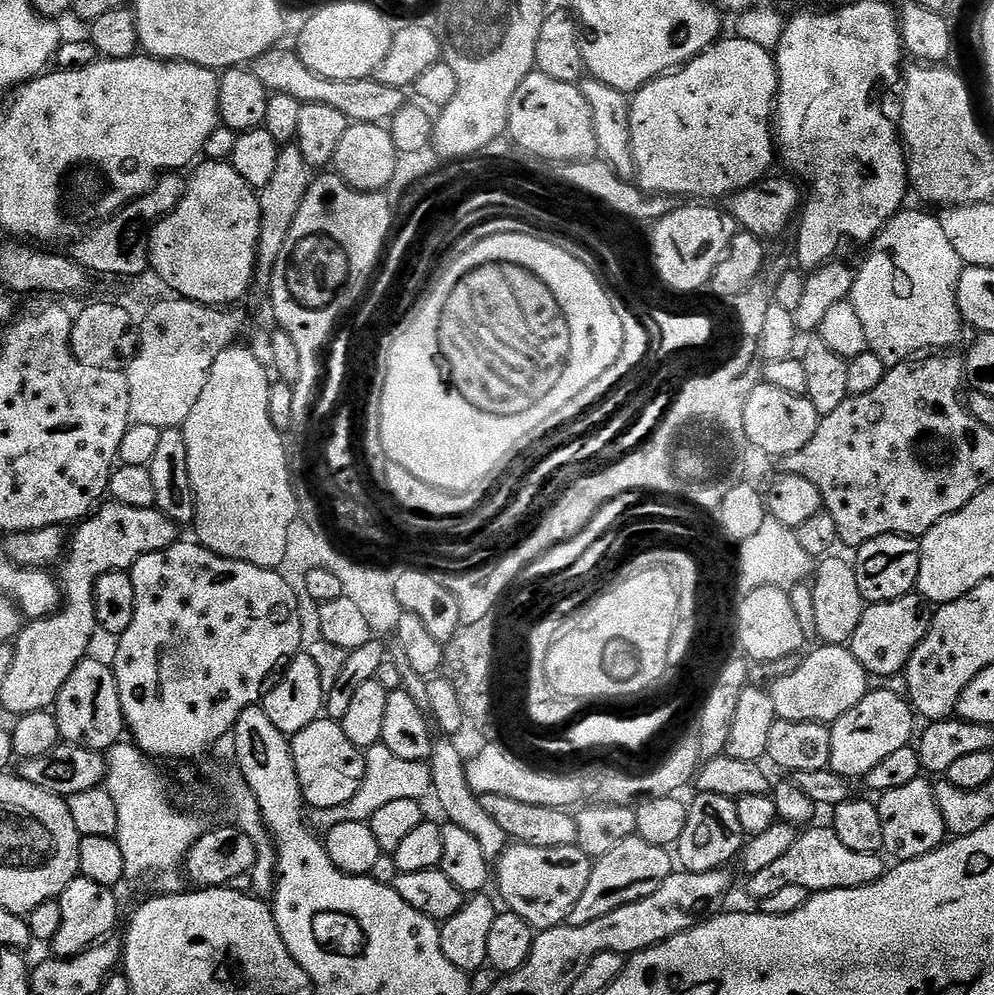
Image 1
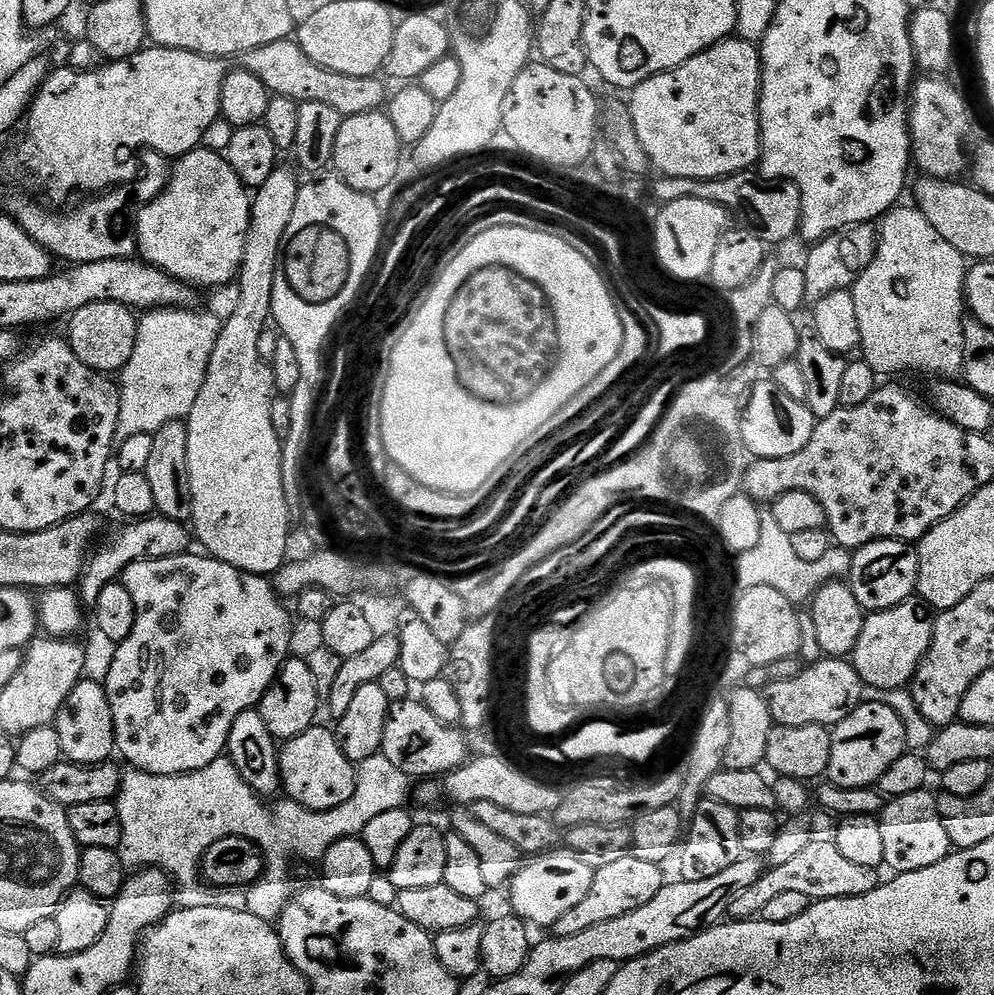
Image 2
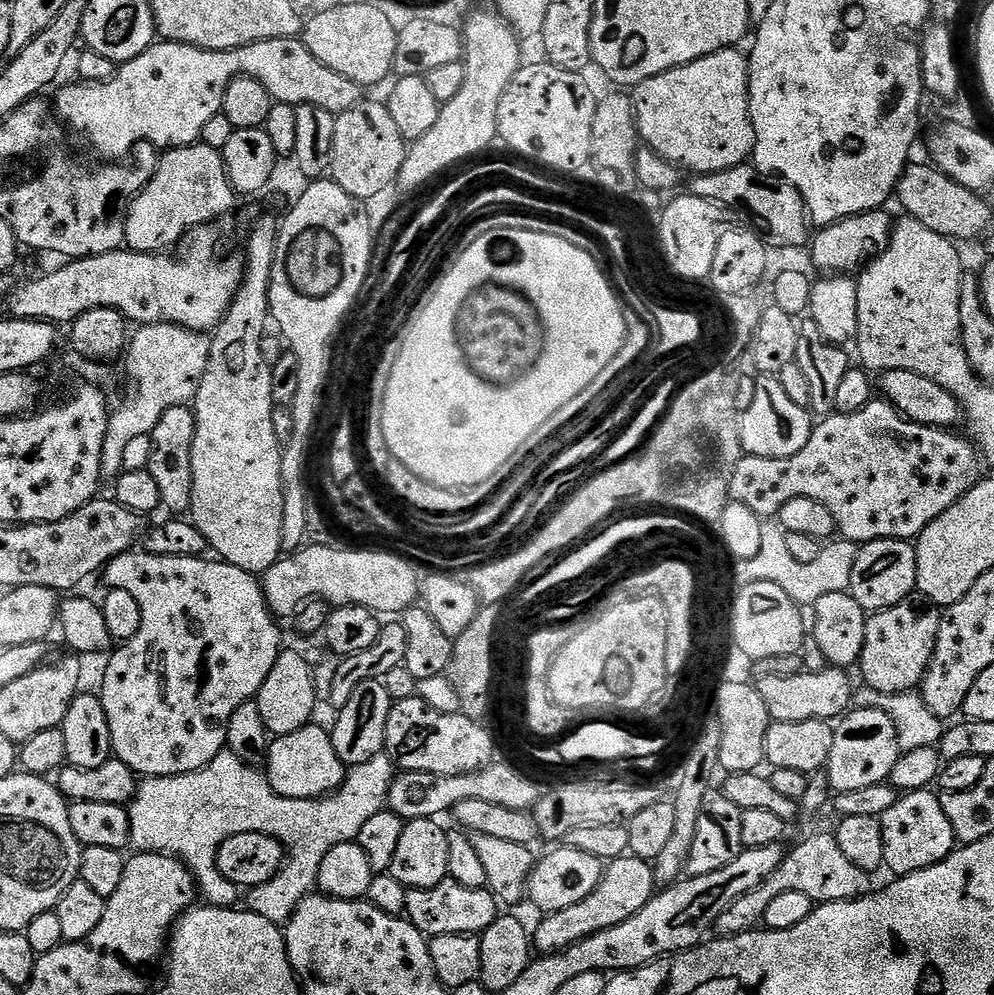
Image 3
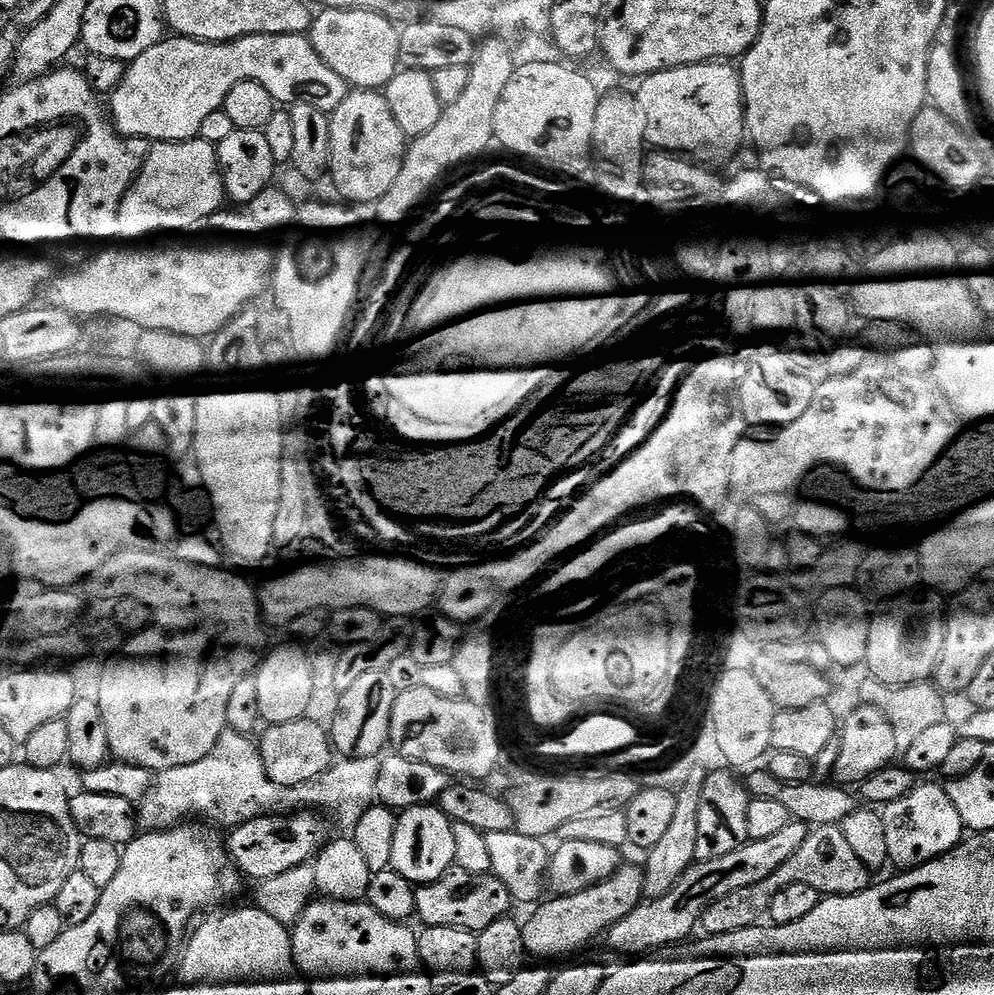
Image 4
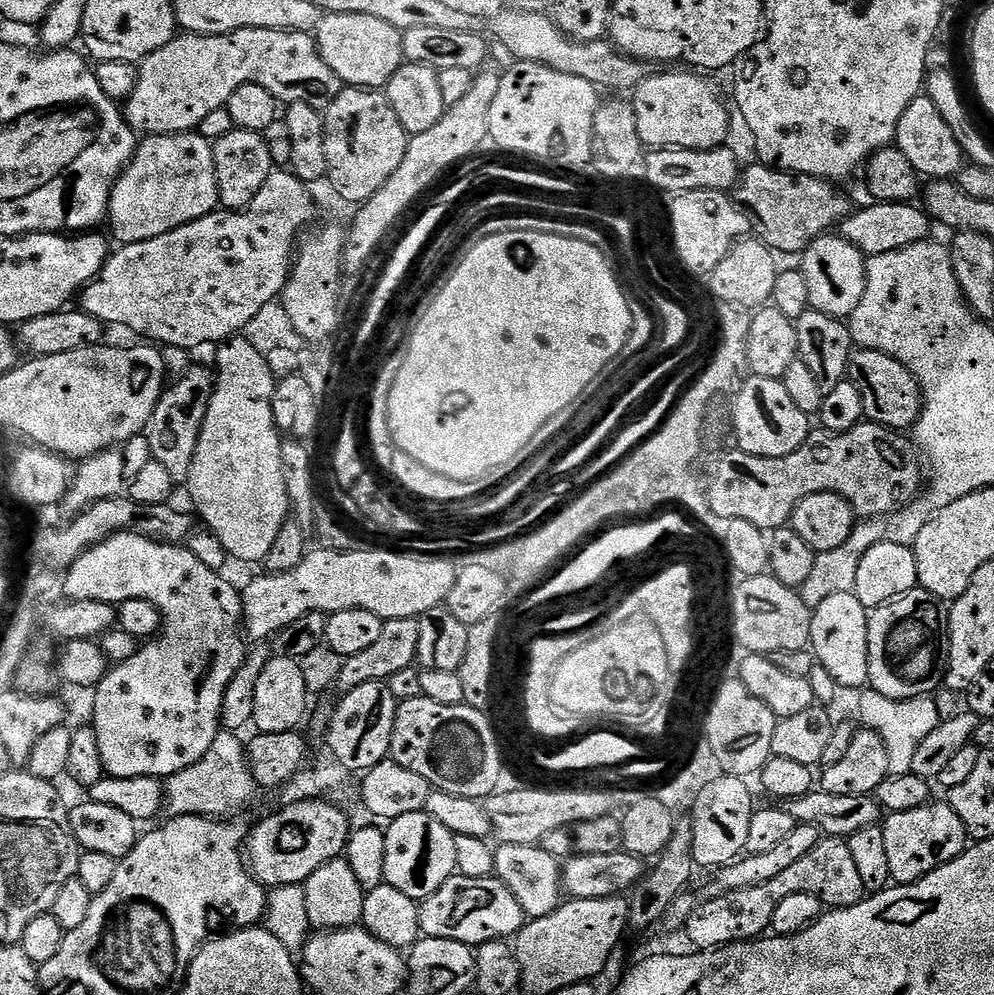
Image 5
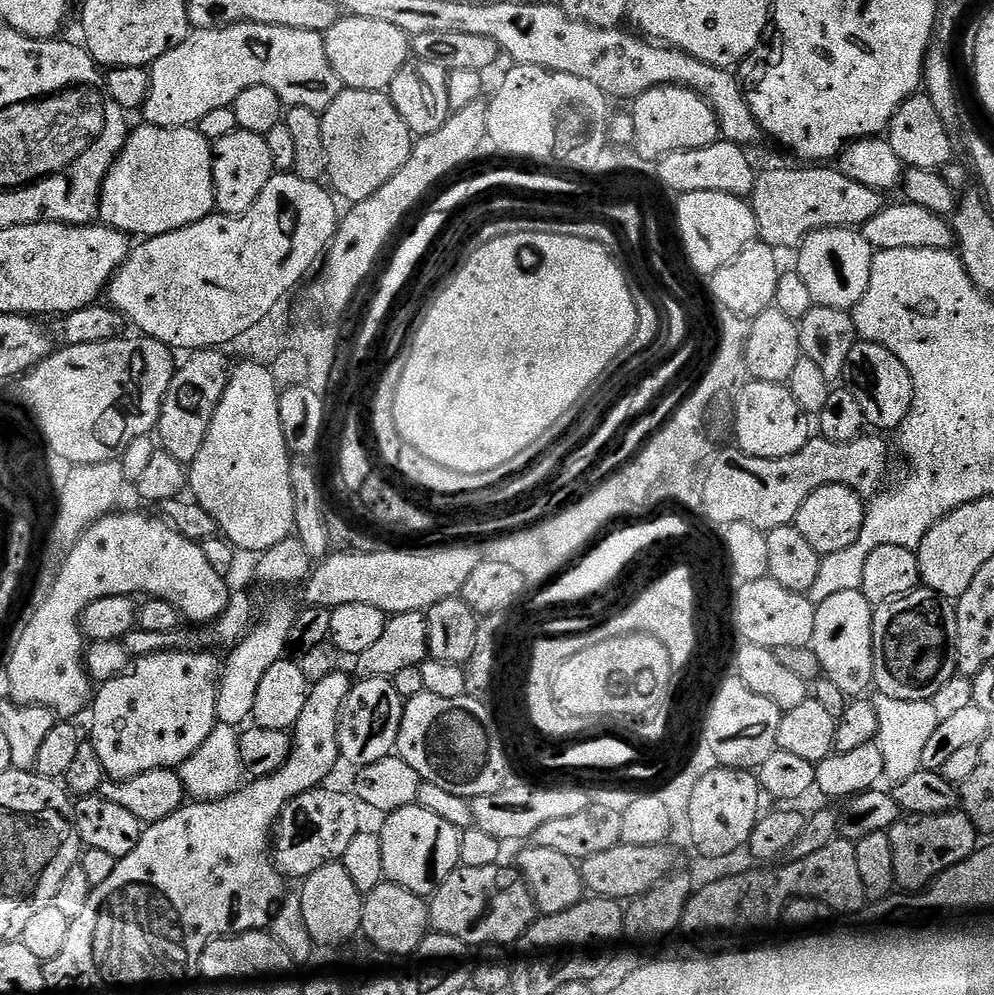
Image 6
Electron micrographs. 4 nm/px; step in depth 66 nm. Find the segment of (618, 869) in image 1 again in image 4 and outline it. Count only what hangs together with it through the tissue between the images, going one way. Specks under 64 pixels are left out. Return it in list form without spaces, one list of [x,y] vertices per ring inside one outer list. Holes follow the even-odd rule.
[[[621,867],[611,879],[596,885],[578,896],[561,899],[560,904],[545,903],[540,913],[529,924],[523,925],[524,950],[529,957],[537,956],[537,961],[560,960],[572,956],[583,948],[588,948],[596,939],[607,934],[616,924],[641,907],[644,900],[643,867]]]

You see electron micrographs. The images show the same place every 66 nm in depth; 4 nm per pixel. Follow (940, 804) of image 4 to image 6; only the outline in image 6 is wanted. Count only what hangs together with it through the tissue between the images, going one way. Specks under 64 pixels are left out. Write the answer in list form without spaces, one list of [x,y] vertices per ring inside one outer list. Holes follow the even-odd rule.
[[[953,810],[940,816],[917,816],[901,818],[888,829],[892,858],[894,860],[895,883],[904,890],[924,890],[944,872],[963,862],[977,851],[978,833],[963,811]]]

